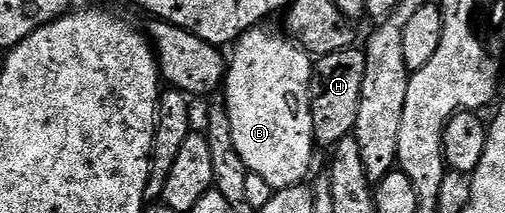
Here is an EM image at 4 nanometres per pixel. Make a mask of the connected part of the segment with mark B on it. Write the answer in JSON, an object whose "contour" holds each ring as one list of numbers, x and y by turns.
{"contour":[[261,29,246,30,230,51,225,66,225,105,235,151,250,173,261,176,277,191,304,181,311,153,317,150,311,115,313,59,302,46]]}

